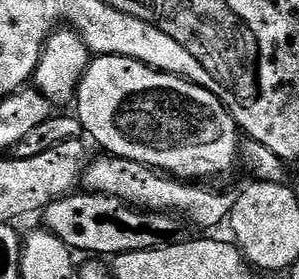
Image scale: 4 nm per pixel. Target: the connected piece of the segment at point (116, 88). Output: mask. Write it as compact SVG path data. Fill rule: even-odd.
M119 54L92 57L75 91L73 106L86 137L91 137L103 149L100 151L112 158L137 160L137 164L152 166L155 170L184 180L211 180L207 178L229 173L240 161L241 131L213 92L187 78L166 74L164 70L155 70L132 58L123 58Z

